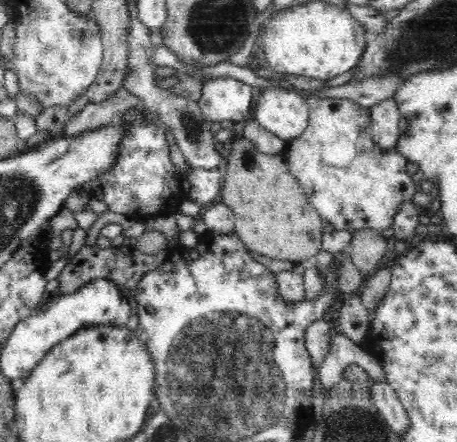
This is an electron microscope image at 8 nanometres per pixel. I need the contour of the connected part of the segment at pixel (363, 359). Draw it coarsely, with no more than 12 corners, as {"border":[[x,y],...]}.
{"border":[[340,331],[318,368],[325,400],[348,364],[386,383],[377,358]]}

